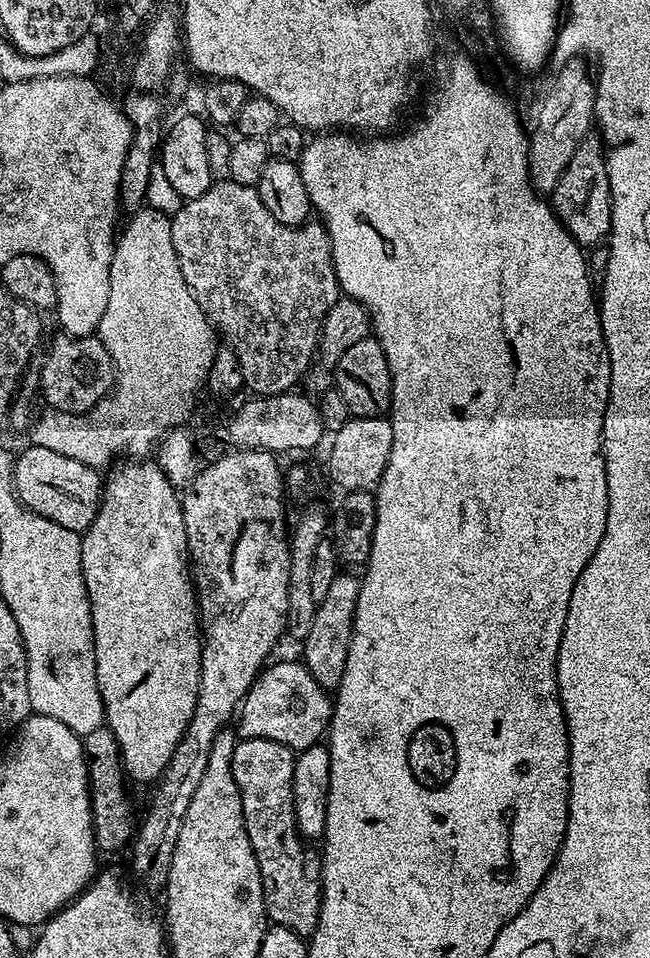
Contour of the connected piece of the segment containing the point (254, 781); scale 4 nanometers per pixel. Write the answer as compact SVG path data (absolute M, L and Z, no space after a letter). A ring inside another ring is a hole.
M250 738L237 743L232 755L232 773L242 798L246 834L258 858L264 907L268 910L269 921L308 938L320 917L320 889L313 877L311 880L304 873L304 864L300 861L302 842L296 830L292 798L295 761L293 749L282 742Z

